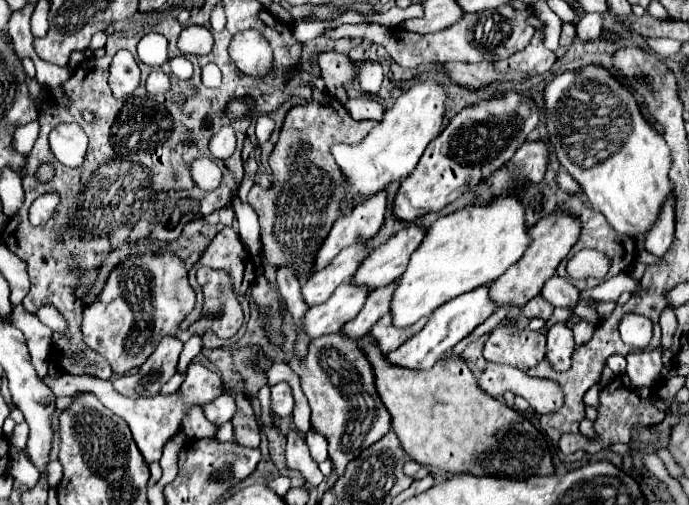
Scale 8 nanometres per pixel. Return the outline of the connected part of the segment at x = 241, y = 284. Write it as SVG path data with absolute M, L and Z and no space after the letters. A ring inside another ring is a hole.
M223 228L211 240L211 244L205 248L201 258L197 260L197 266L225 270L233 278L233 292L237 300L241 302L245 312L249 310L247 290L251 282L255 280L255 264L233 228ZM245 272L247 272L247 286L245 286Z

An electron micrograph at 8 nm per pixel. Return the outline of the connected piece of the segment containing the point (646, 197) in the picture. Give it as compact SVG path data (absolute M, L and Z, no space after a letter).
M585 66L581 70L555 76L545 88L545 122L561 166L581 184L591 206L607 218L617 234L625 234L629 238L647 234L655 226L661 208L671 194L671 180L667 174L673 160L663 136L655 134L655 130L647 126L635 98L619 84L619 80L601 66Z

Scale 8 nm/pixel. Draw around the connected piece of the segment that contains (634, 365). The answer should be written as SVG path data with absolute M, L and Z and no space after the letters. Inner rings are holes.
M661 350L631 352L627 354L627 376L635 388L649 388L661 376Z

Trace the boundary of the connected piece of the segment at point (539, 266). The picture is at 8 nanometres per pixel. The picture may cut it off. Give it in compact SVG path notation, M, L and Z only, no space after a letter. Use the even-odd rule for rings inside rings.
M551 212L549 216L541 218L531 228L533 242L527 248L527 254L523 254L523 258L515 266L511 266L501 278L497 278L489 286L491 300L495 300L497 306L503 306L503 304L523 306L523 302L529 302L533 296L537 296L541 292L545 280L549 280L555 274L555 268L569 254L569 250L579 240L579 236L581 236L581 222L577 216L571 216L571 212L563 212L563 214Z

